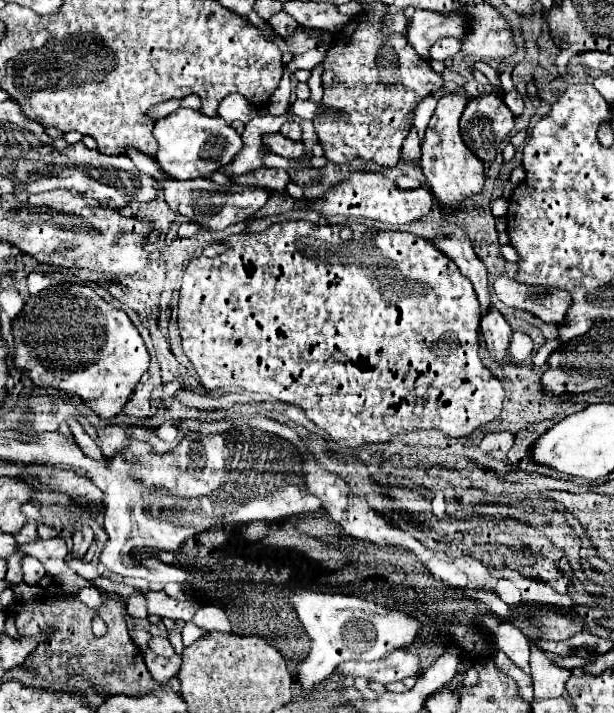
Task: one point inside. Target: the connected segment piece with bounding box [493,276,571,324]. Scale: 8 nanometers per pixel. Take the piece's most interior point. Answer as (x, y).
(550, 305)

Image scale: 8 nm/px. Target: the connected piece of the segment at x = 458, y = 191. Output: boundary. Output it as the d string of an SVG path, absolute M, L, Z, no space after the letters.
M447 92L439 100L435 100L433 95L428 95L414 111L414 125L421 141L419 164L423 168L423 174L427 176L433 194L451 208L457 208L461 198L479 194L483 188L483 162L465 146L459 134L459 118L467 106L467 100L469 98L465 92Z

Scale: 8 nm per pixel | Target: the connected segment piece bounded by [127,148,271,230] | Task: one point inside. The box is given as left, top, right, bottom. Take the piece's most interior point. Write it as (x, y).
(202, 200)

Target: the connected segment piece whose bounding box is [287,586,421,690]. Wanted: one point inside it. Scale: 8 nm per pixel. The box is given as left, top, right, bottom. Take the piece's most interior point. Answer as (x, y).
(341, 628)

